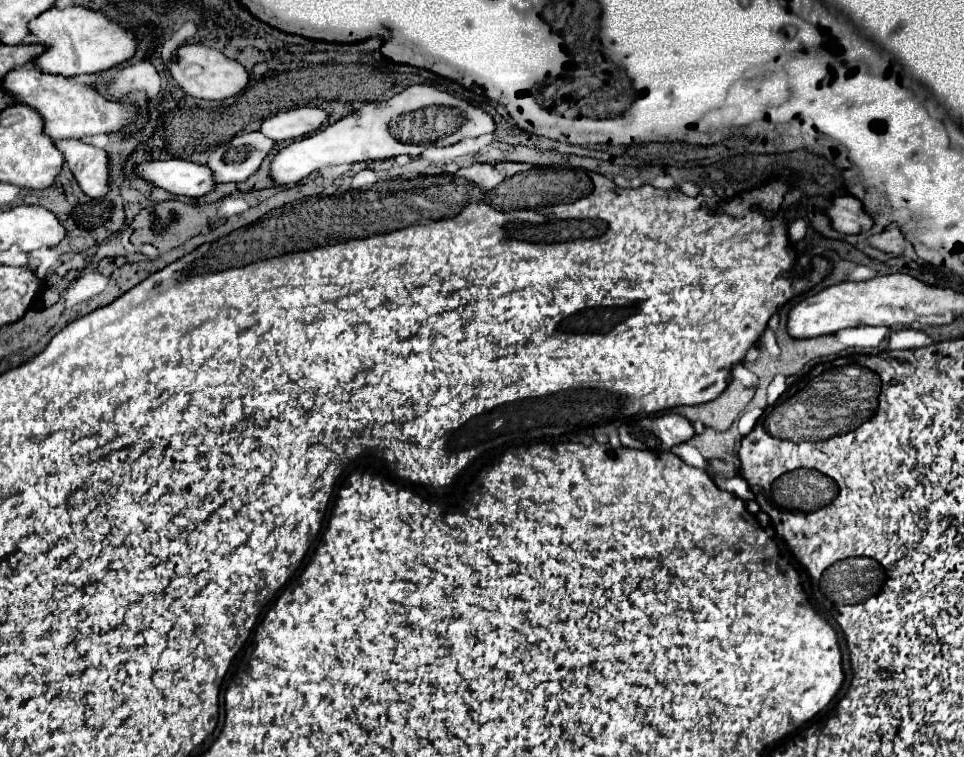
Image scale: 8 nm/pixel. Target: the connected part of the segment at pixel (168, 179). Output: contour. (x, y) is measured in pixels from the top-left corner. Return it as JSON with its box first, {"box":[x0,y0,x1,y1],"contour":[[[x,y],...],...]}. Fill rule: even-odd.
{"box":[137,160,217,198],"contour":[[[189,160],[147,162],[141,164],[137,172],[155,186],[177,196],[201,198],[217,188],[217,182],[213,180],[213,170],[207,164],[195,164]]]}

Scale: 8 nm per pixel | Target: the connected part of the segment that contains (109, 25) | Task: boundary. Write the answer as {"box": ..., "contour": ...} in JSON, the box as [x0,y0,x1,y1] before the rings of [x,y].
{"box":[29,6,139,76],"contour":[[[71,6],[63,10],[51,8],[41,16],[37,16],[35,20],[31,20],[29,30],[31,30],[29,42],[47,46],[47,52],[39,56],[39,60],[35,60],[33,64],[37,64],[43,72],[63,74],[63,76],[105,72],[131,60],[139,46],[131,30],[125,30],[119,22],[111,20],[107,14],[85,6]]]}

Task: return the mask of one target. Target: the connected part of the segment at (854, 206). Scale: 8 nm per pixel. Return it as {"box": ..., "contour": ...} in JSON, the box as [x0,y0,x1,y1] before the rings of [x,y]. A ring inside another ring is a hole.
{"box":[827,196,873,234],"contour":[[[837,196],[827,214],[833,222],[833,228],[845,234],[859,234],[873,228],[871,214],[867,214],[863,204],[853,196]]]}

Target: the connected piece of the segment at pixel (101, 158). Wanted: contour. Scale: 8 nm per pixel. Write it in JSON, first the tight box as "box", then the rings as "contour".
{"box":[57,140,111,198],"contour":[[[57,140],[65,162],[75,174],[83,192],[91,198],[103,198],[111,190],[109,184],[109,156],[105,150],[85,144],[81,140]]]}

